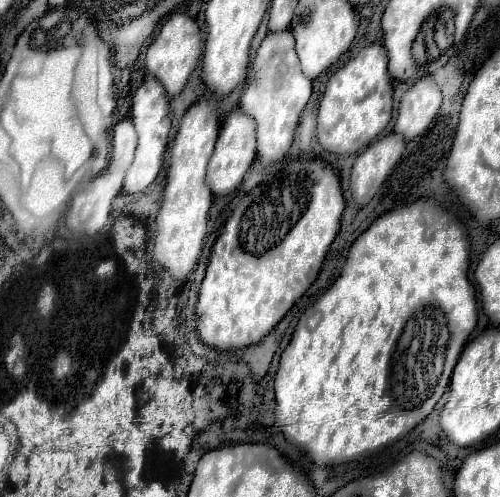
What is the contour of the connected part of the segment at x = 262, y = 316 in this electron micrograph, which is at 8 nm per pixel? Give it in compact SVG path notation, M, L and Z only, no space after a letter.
M323 171L321 179L315 179L315 187L311 187L311 207L307 207L303 219L287 231L287 239L283 239L279 247L263 251L259 259L251 259L251 255L243 255L243 251L235 251L231 259L219 259L219 251L211 251L195 307L201 343L223 351L259 343L317 279L323 259L339 231L343 209L345 199L337 173Z

